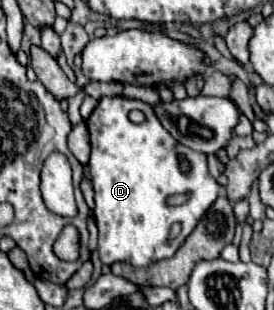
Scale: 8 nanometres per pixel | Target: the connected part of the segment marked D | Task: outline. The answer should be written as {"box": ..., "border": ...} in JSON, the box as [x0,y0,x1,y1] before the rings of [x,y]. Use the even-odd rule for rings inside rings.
{"box":[86,96,220,266],"border":[[[124,96],[100,98],[98,106],[86,120],[86,126],[91,144],[88,172],[96,202],[94,218],[98,224],[97,252],[100,260],[104,264],[130,262],[134,266],[148,266],[162,258],[170,258],[218,198],[220,186],[208,174],[206,156],[176,142],[168,130],[164,130],[154,110],[140,100],[128,100]],[[130,110],[142,110],[145,121],[142,124],[130,122]],[[176,154],[188,156],[192,164],[188,174],[180,172]],[[186,190],[192,192],[192,198],[186,204],[176,208],[164,204],[168,196]],[[174,220],[182,226],[182,232],[168,244]]]}

